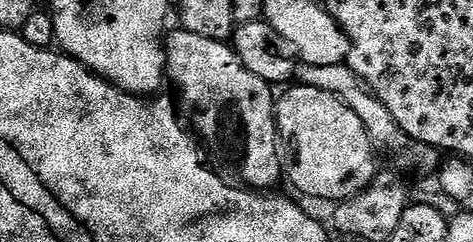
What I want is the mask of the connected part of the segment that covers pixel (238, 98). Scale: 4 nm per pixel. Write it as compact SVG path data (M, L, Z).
M181 27L175 30L164 41L166 77L178 92L176 101L181 112L188 121L190 116L193 132L205 148L207 145L238 172L237 180L243 186L254 191L273 190L273 185L284 177L274 118L275 90L269 81L245 69L227 42L204 39L204 35L192 35L192 31Z

